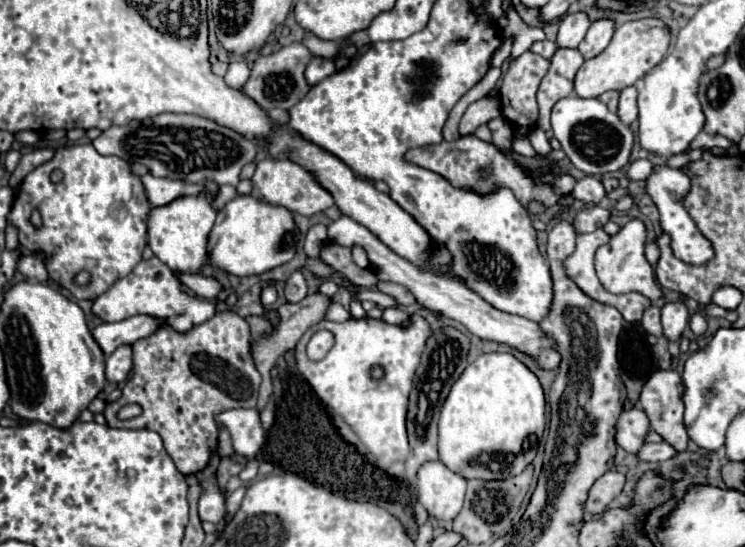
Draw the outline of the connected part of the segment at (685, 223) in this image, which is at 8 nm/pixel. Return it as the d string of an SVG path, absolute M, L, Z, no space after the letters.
M656 165L652 175L646 179L646 193L652 197L652 201L656 203L658 211L660 211L660 223L662 223L662 229L672 237L672 249L674 249L674 255L686 263L692 263L692 265L702 265L706 261L710 261L714 257L714 251L712 251L712 245L708 243L708 239L704 239L698 231L698 227L694 225L694 221L690 219L690 215L686 213L686 209L682 207L680 199L688 193L688 177L680 171L680 169L674 169L674 167L668 167L668 165Z

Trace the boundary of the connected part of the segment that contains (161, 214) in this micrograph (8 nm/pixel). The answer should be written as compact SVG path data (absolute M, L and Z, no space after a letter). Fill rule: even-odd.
M208 183L204 195L176 199L176 203L170 203L168 207L152 207L150 209L150 217L148 217L150 249L172 271L196 275L208 263L208 259L210 259L210 251L207 249L208 235L216 221L216 211L210 207L214 193L216 193L216 185Z

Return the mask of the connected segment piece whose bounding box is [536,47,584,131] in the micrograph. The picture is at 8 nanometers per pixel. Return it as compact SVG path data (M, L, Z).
M568 47L556 49L554 57L550 59L550 69L544 75L538 89L538 107L540 107L540 117L536 121L538 129L548 131L552 105L558 99L574 93L574 75L582 63L584 63L584 57L580 55L578 49L568 49Z

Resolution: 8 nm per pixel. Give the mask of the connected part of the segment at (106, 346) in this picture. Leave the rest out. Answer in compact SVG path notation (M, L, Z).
M136 315L130 319L124 319L120 323L102 323L98 325L92 335L104 355L112 355L120 345L132 345L142 337L152 335L160 323L148 315Z

